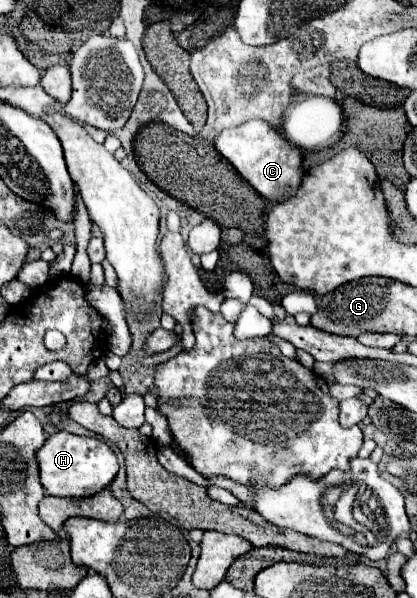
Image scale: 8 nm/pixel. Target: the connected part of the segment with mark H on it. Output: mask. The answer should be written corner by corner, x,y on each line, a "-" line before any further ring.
68,432
52,434
44,446
36,452
40,482
50,496
70,496
70,498
84,498
102,492
118,472
118,460
112,448
90,436
76,436

